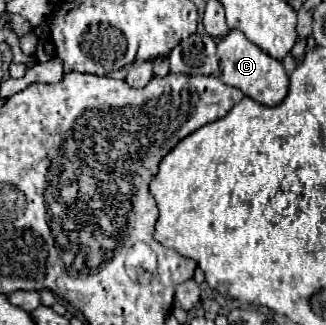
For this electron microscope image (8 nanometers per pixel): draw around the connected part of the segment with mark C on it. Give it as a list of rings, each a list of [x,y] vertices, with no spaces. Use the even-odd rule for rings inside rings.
[[[230,30],[220,42],[218,42],[218,78],[226,86],[234,86],[244,92],[244,96],[256,100],[264,106],[276,106],[280,104],[288,94],[288,76],[280,60],[270,58],[264,50],[254,46],[240,30]]]

